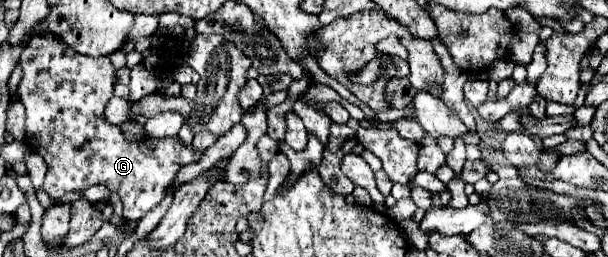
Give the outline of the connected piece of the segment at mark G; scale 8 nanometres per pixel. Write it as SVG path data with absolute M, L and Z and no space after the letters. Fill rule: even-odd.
M46 32L32 36L20 56L20 64L24 68L24 76L18 90L20 100L26 108L26 146L30 150L36 150L48 164L44 190L50 194L52 200L70 190L86 190L86 186L104 184L108 186L108 190L118 192L124 204L124 218L138 222L148 210L160 204L166 194L166 186L176 178L178 170L202 156L202 152L194 152L192 146L180 146L180 140L176 136L164 140L144 138L140 142L126 142L120 128L104 120L104 106L114 96L116 84L116 68L112 66L108 56L82 56L64 46L64 42L60 42L54 34Z

